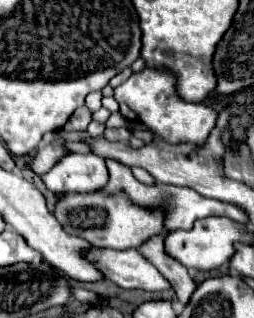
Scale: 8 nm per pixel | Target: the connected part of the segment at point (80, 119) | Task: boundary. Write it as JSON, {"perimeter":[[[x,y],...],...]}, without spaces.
{"perimeter":[[[82,106],[82,108],[78,108],[72,116],[70,116],[70,120],[64,124],[64,130],[86,130],[86,126],[90,124],[90,110],[86,108],[86,106]]]}

